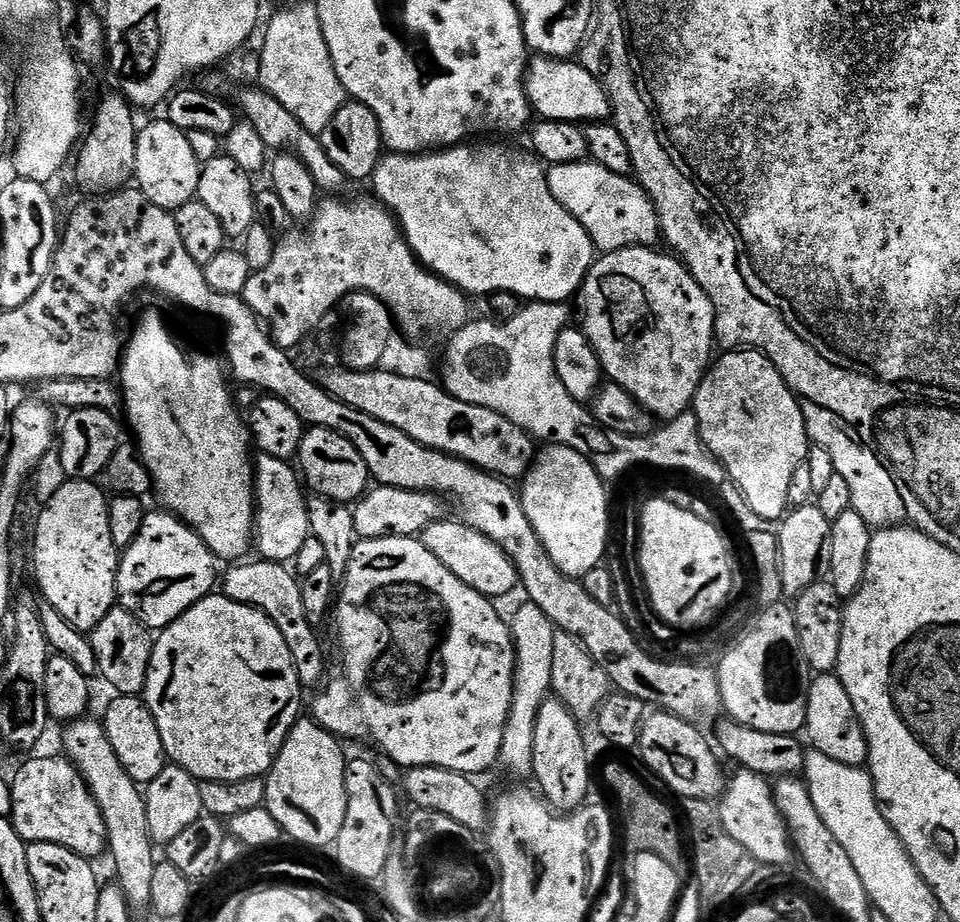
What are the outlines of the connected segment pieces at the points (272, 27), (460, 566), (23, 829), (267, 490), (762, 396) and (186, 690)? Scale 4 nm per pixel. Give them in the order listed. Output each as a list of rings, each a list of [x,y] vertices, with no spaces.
[[[315,3],[298,4],[276,13],[264,29],[259,87],[290,110],[308,133],[320,135],[347,103],[348,95],[334,70]]]
[[[441,518],[431,523],[430,526],[423,529],[420,539],[428,550],[460,581],[465,582],[474,590],[488,597],[491,600],[498,600],[500,596],[508,595],[515,587],[519,587],[519,576],[513,562],[506,553],[498,547],[498,545],[486,538],[480,531],[474,530],[462,520],[448,520],[449,518]]]
[[[40,756],[37,760],[28,760],[13,775],[10,780],[12,786],[12,814],[11,822],[14,830],[28,844],[50,842],[58,846],[66,846],[80,856],[97,858],[105,855],[108,846],[108,831],[106,822],[102,818],[102,810],[98,810],[98,802],[90,794],[86,782],[79,770],[73,766],[71,760],[56,756]]]
[[[260,454],[254,460],[254,479],[256,481],[255,551],[260,551],[257,553],[265,560],[295,561],[298,550],[302,550],[302,542],[306,542],[310,534],[308,500],[306,495],[304,496],[305,489],[302,487],[301,477],[289,461]]]
[[[728,350],[723,355],[720,361],[717,359],[705,371],[696,391],[694,411],[700,436],[708,451],[720,461],[727,479],[746,498],[750,510],[754,510],[754,514],[766,522],[779,522],[790,508],[788,494],[794,470],[798,470],[798,466],[802,466],[808,459],[810,441],[800,409],[801,401],[764,353],[755,350]]]
[[[209,594],[194,606],[190,606],[190,610],[182,613],[173,624],[169,624],[155,637],[148,667],[148,681],[144,687],[142,699],[147,704],[150,714],[154,714],[158,722],[158,734],[162,734],[164,754],[171,763],[186,770],[199,781],[238,782],[255,776],[267,777],[290,730],[297,720],[301,719],[300,692],[302,693],[302,685],[298,678],[298,670],[294,666],[294,658],[290,658],[290,646],[286,646],[286,638],[282,638],[282,630],[278,630],[278,626],[270,622],[265,612],[258,611],[251,604],[239,604],[223,594]]]

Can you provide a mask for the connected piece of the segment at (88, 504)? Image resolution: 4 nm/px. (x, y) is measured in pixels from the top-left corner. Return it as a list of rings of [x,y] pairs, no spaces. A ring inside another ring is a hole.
[[[69,480],[62,486],[62,490],[58,490],[58,494],[54,494],[54,498],[50,498],[43,505],[44,508],[40,512],[40,517],[36,520],[36,537],[32,540],[32,568],[36,571],[36,584],[40,587],[40,592],[44,595],[43,603],[47,607],[58,610],[58,614],[62,614],[62,618],[66,622],[70,622],[72,628],[78,629],[80,632],[88,634],[93,628],[98,626],[98,622],[102,622],[102,618],[106,618],[106,614],[110,614],[112,608],[117,607],[118,597],[116,594],[116,579],[118,578],[118,570],[120,569],[121,553],[116,547],[114,538],[110,538],[110,510],[108,509],[109,497],[104,496],[104,492],[99,488],[96,480]]]

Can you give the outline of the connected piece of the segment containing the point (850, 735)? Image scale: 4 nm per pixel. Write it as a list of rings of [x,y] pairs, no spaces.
[[[820,674],[815,677],[808,691],[808,701],[806,702],[806,729],[807,743],[813,749],[822,754],[827,754],[829,758],[834,758],[834,762],[842,762],[842,766],[854,766],[864,768],[868,763],[868,743],[864,737],[862,726],[854,714],[854,706],[850,702],[850,694],[846,694],[846,686],[842,686],[840,677],[835,674]]]

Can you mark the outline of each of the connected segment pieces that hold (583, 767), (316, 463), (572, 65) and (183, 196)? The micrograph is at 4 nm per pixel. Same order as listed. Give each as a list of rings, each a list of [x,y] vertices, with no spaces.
[[[563,699],[545,700],[534,726],[534,762],[531,775],[536,776],[535,787],[553,809],[567,814],[583,805],[589,799],[588,783],[592,772],[588,769],[588,748],[580,733],[581,721],[576,713],[568,709]]]
[[[309,427],[305,431],[298,457],[298,468],[302,473],[303,483],[309,489],[312,487],[312,492],[317,497],[324,497],[336,504],[351,505],[370,488],[368,467],[362,454],[358,454],[358,450],[354,450],[354,446],[334,430]]]
[[[533,55],[524,77],[524,92],[533,113],[540,120],[561,120],[584,126],[589,122],[607,121],[612,116],[608,92],[598,82],[598,78],[590,74],[590,70],[572,58]]]
[[[160,118],[145,128],[143,125],[136,133],[137,166],[134,180],[140,192],[146,194],[154,206],[175,210],[197,199],[202,163],[195,157],[187,136],[187,132],[171,124],[167,118]]]

